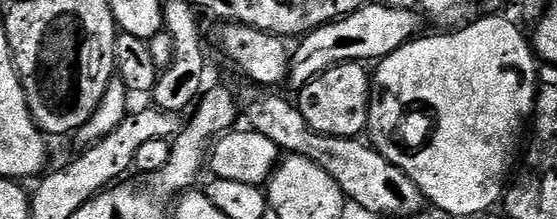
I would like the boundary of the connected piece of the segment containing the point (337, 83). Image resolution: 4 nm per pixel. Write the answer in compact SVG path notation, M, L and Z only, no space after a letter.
M361 63L334 64L301 88L296 103L300 114L304 114L304 122L308 122L312 130L336 138L358 138L367 131L372 76L362 68L365 67Z

